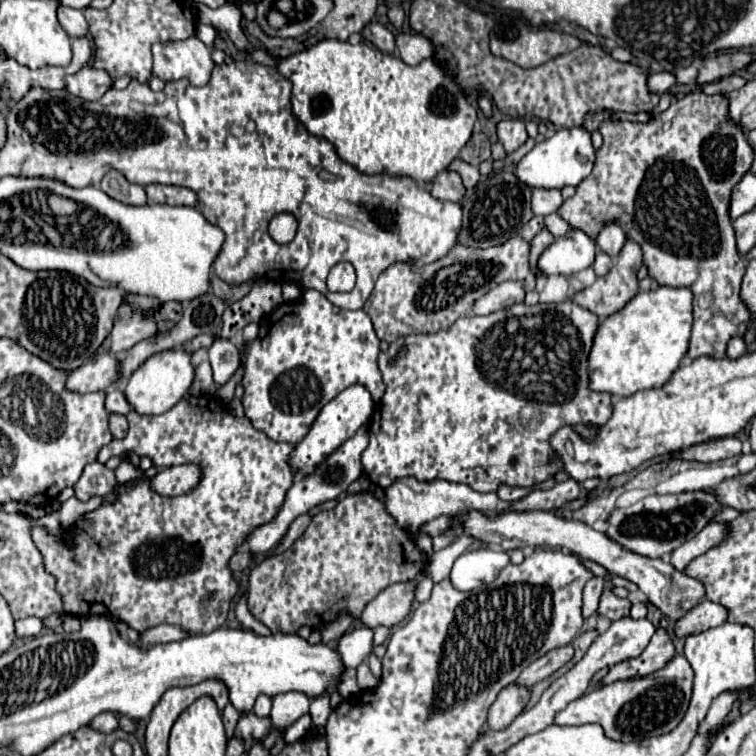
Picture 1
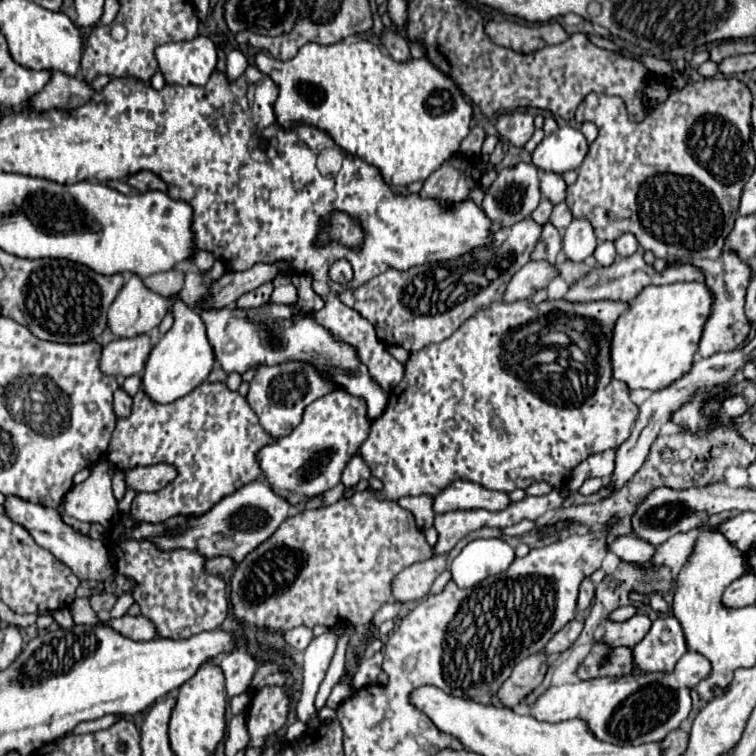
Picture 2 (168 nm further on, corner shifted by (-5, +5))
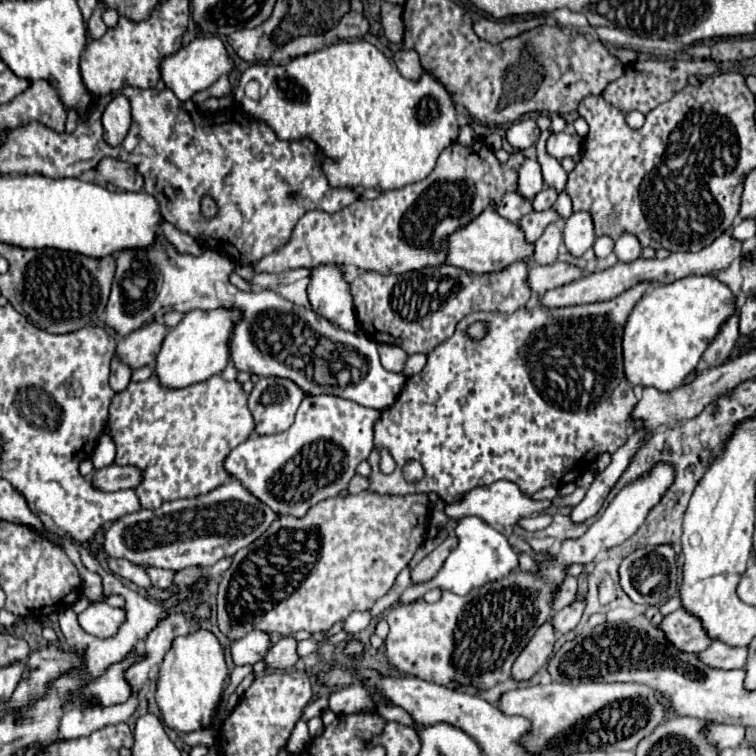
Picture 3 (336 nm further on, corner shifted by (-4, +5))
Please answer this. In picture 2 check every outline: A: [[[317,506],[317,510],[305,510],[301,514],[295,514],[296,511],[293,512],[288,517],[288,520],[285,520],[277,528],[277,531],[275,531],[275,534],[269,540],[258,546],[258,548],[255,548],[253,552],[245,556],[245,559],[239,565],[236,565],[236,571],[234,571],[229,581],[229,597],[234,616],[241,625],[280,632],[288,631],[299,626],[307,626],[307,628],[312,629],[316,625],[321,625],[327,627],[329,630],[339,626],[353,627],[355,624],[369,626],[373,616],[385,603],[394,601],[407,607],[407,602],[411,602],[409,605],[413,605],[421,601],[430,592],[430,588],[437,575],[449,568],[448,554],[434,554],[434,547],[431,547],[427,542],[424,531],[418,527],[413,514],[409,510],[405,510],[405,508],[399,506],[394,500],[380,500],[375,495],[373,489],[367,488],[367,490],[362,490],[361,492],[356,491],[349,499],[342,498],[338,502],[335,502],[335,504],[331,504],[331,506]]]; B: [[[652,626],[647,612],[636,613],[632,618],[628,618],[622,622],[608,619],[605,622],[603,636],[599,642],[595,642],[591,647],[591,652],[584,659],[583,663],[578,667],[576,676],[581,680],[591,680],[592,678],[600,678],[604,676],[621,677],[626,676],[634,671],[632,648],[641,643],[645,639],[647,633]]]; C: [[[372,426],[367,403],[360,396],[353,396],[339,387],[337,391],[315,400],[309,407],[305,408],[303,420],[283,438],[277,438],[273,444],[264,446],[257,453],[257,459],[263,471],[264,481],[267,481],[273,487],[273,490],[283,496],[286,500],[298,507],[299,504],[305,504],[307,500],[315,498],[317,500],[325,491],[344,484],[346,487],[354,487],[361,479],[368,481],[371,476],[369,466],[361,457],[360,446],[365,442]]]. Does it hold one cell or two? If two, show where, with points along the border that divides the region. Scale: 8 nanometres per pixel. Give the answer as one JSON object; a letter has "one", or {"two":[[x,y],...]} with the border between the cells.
{"A":{"two":[[436,555],[405,567],[390,582],[392,600]]},"B":{"two":[[599,642],[606,643],[612,648],[624,646],[631,649]]},"C":{"two":[[359,451],[344,465],[340,473],[340,482]]}}

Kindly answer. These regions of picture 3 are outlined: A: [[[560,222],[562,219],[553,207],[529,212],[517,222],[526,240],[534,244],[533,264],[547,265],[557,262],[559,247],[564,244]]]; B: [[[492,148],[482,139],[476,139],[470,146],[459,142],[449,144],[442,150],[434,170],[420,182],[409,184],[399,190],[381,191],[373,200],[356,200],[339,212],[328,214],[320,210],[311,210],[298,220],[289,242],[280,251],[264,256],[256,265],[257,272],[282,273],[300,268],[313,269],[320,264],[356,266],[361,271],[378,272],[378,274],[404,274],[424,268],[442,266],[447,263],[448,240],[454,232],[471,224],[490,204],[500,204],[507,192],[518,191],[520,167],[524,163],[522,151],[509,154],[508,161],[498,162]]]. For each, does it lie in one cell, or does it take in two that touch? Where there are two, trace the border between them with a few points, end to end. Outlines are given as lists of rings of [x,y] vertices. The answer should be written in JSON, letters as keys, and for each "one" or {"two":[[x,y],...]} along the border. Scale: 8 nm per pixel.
{"A":{"two":[[559,224],[556,222],[550,223],[532,242]]},"B":"one"}

